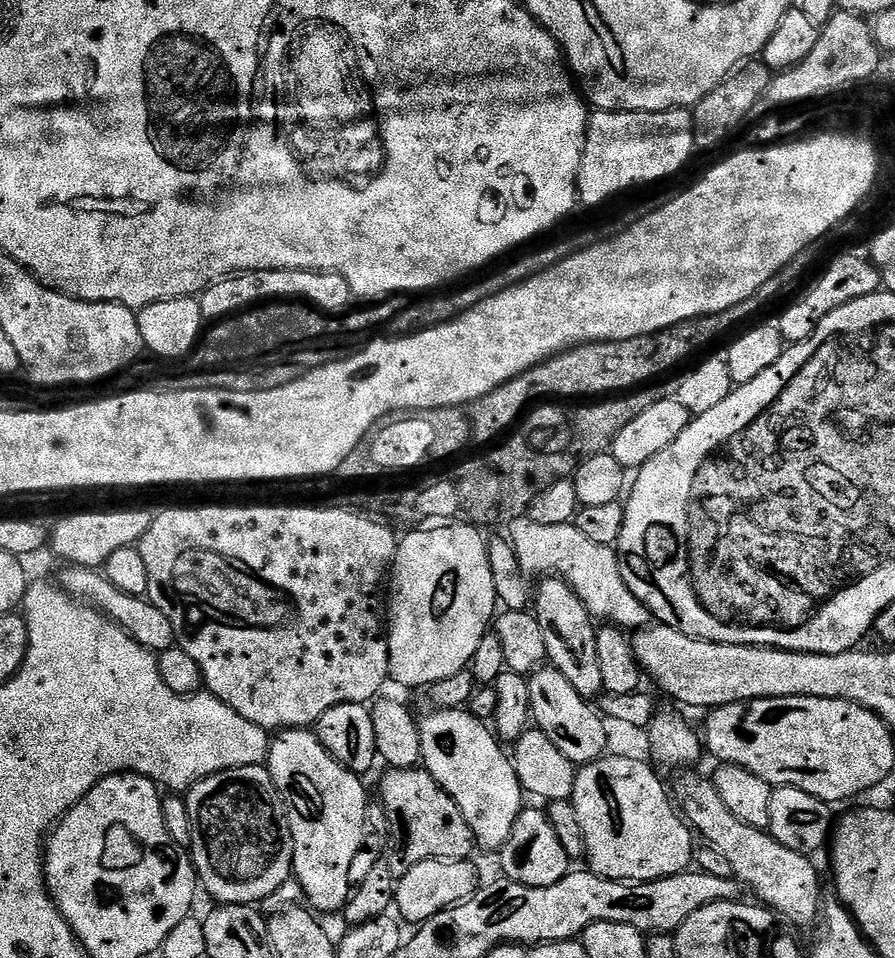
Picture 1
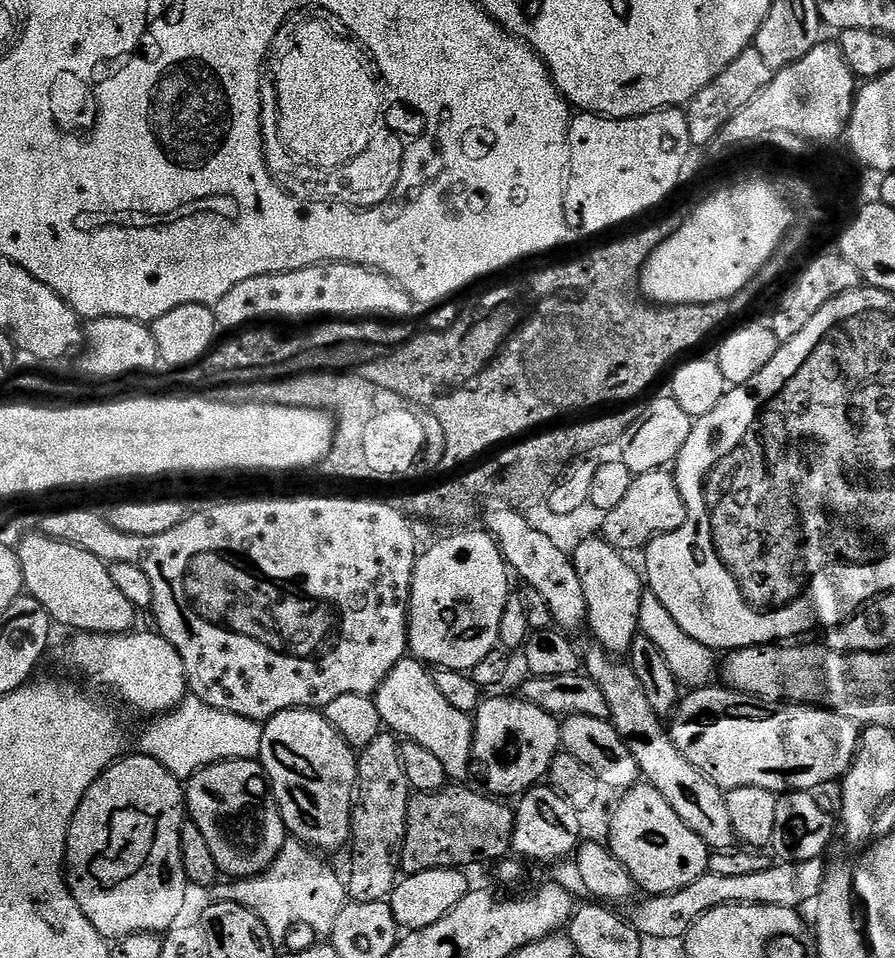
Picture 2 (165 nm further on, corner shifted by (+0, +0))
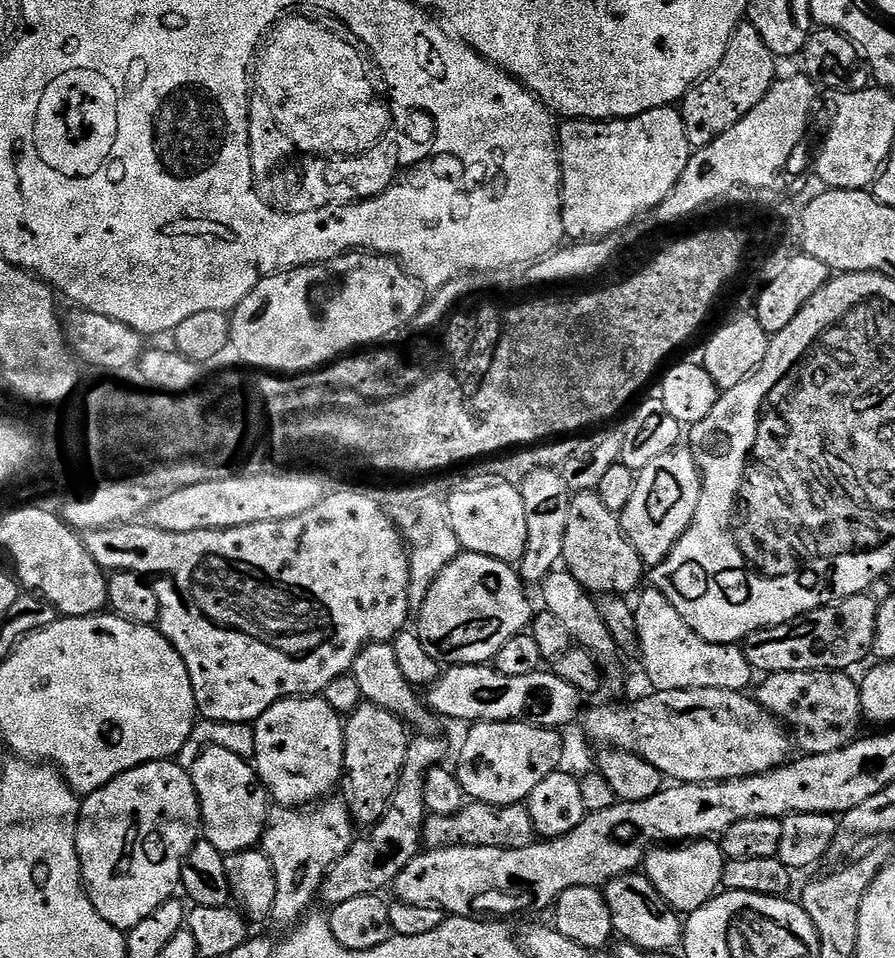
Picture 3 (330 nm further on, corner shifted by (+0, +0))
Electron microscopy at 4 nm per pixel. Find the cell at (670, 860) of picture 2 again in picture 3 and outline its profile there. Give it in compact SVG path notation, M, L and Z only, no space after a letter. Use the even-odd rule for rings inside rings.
M705 838L684 842L679 846L657 846L644 855L643 875L662 894L664 901L681 914L687 914L706 906L706 902L722 888L722 870L725 855L723 847L715 839Z

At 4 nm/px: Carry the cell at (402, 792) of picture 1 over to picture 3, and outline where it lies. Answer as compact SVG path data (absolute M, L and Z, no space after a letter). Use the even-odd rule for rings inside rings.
M468 802L462 810L449 816L429 815L424 821L425 849L453 848L454 846L490 846L506 850L522 850L537 843L534 822L524 804L507 804L494 806L479 802Z

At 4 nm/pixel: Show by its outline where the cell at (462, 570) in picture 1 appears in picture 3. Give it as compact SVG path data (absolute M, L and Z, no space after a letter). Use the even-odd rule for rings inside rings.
M461 551L460 556L454 558L454 562L450 562L450 566L446 566L446 570L442 570L442 574L438 574L434 586L430 586L430 594L426 594L422 606L418 609L420 621L416 625L414 624L414 628L419 635L422 646L426 646L426 654L430 654L430 658L440 661L441 665L444 666L455 666L458 664L487 665L489 662L495 661L498 650L502 650L502 646L506 646L506 642L510 642L510 638L514 638L519 632L525 631L531 625L534 607L532 608L531 602L528 601L527 591L529 592L529 589L524 581L520 579L520 573L513 565L507 564L504 560L495 560L482 554Z

